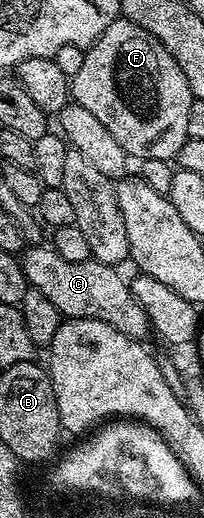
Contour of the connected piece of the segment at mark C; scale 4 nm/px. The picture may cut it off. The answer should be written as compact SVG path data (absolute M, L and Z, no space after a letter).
M50 246L25 247L22 252L22 263L29 285L36 288L38 294L50 298L50 302L58 306L61 317L74 320L101 320L106 322L106 326L114 326L114 330L126 334L131 340L143 341L144 335L149 335L150 325L146 318L146 310L142 310L138 298L134 298L131 283L127 279L123 280L113 265L103 264L94 259L86 262L66 262L66 258L58 258L58 254Z

